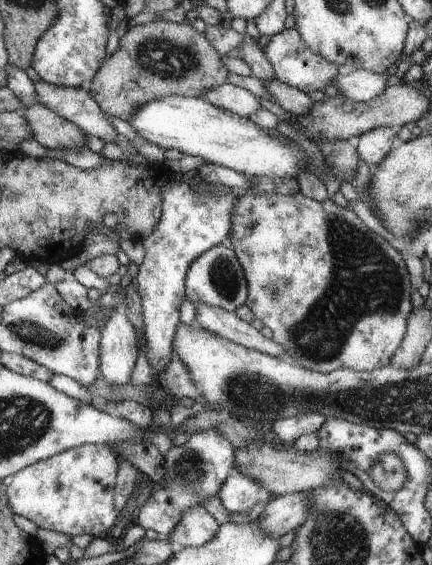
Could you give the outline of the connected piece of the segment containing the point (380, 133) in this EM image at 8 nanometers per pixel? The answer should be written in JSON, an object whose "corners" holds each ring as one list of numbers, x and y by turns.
{"corners":[[378,127,361,134,355,147,359,160,366,164,380,164,388,152,397,146,398,130,399,127]]}

